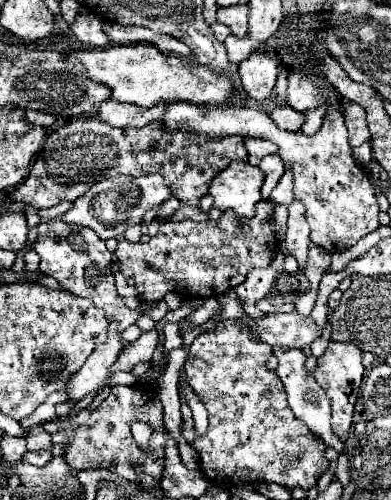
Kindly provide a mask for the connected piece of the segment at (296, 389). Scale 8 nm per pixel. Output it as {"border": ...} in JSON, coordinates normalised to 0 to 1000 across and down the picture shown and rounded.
{"border":[[[696,698],[706,718],[711,718],[711,750],[726,766],[726,778],[731,778],[731,790],[737,790],[737,806],[742,806],[742,818],[752,822],[752,830],[798,862],[808,866],[834,890],[854,894],[859,902],[875,902],[880,890],[870,886],[870,878],[854,870],[854,862],[844,858],[844,794],[813,774],[813,762],[803,758],[798,742],[783,738],[783,710],[772,702],[731,702],[731,698]]]}

